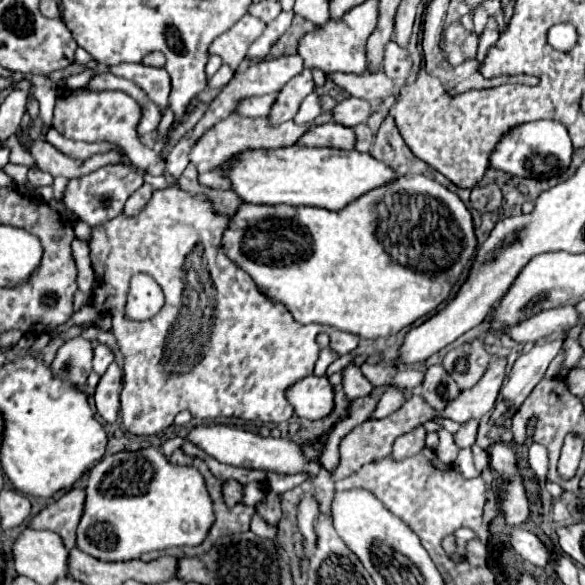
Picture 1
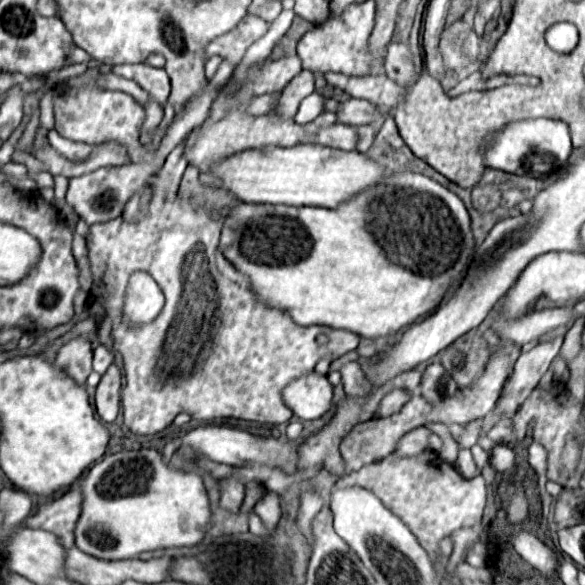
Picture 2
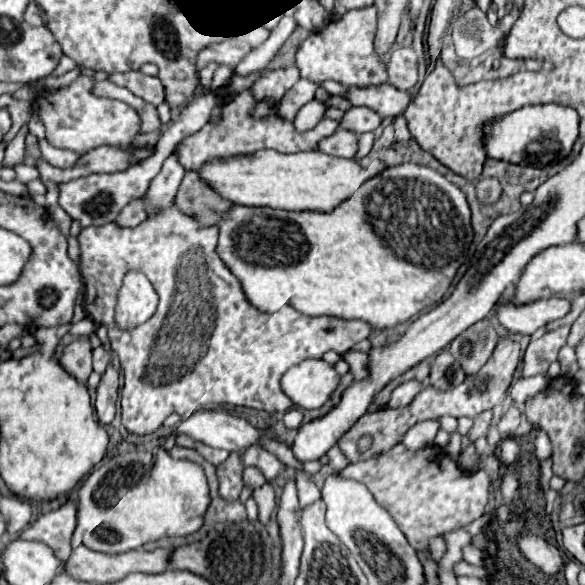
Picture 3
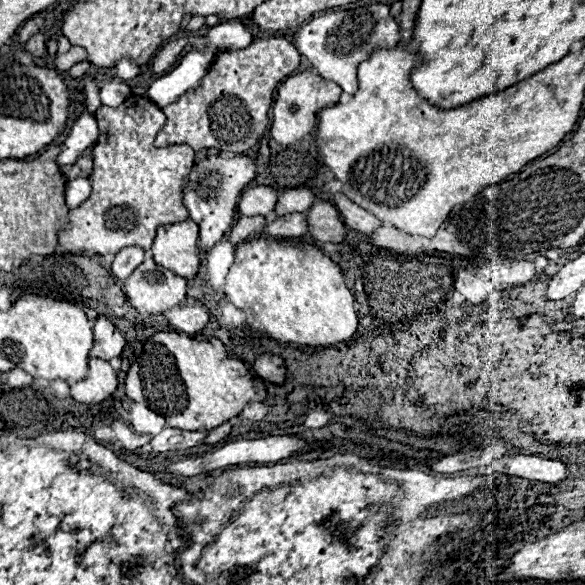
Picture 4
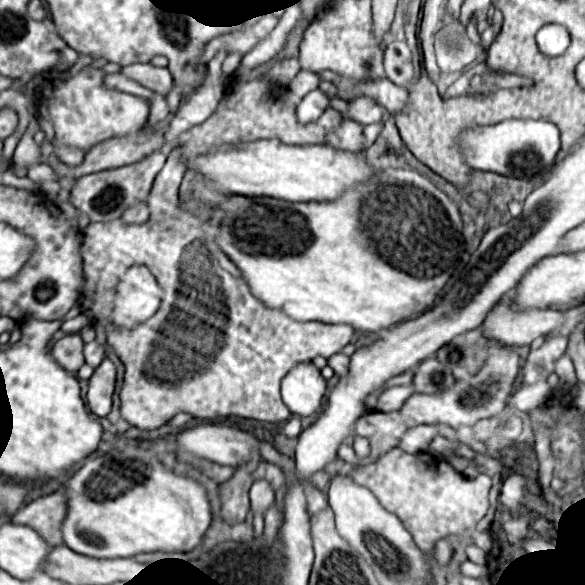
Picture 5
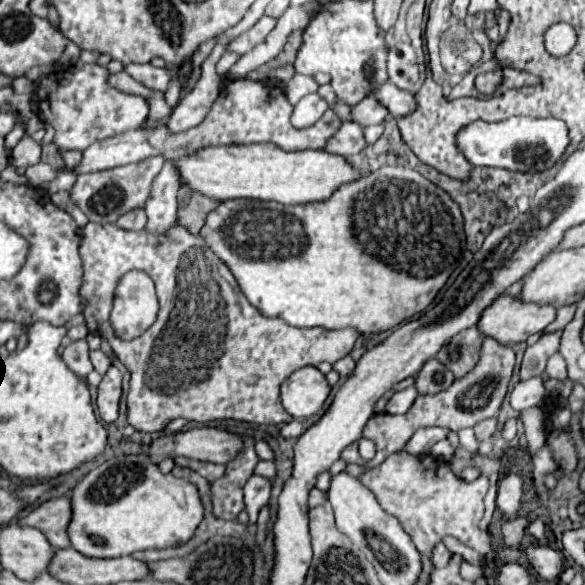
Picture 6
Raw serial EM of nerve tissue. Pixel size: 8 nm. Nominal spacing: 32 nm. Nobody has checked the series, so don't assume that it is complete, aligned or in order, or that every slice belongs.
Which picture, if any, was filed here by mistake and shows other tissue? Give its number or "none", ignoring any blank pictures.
4

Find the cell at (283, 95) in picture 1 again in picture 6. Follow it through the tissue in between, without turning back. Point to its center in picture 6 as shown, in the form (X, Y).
(301, 86)

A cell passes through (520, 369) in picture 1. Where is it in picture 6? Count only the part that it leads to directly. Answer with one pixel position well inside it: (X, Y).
(535, 360)

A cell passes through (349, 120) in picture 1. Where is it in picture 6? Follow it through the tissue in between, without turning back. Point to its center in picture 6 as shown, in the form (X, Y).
(366, 113)

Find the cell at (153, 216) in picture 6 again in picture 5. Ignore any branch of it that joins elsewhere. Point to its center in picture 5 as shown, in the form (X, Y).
(163, 198)

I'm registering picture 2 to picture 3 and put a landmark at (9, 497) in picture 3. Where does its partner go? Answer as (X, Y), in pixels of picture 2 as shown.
(9, 487)

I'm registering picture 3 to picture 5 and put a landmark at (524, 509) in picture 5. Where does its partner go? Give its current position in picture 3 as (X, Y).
(523, 508)

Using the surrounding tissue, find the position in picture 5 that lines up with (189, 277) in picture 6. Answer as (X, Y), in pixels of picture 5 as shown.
(190, 270)

